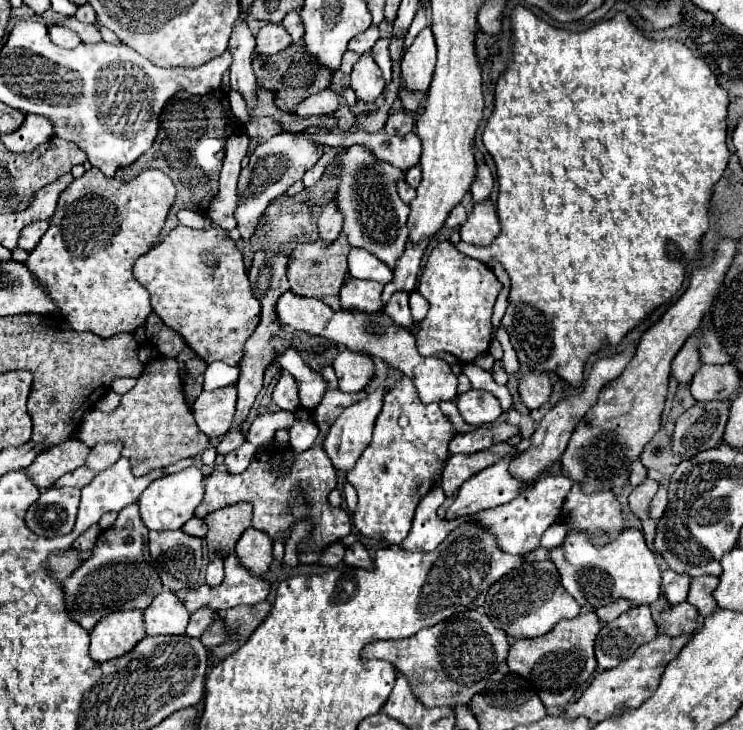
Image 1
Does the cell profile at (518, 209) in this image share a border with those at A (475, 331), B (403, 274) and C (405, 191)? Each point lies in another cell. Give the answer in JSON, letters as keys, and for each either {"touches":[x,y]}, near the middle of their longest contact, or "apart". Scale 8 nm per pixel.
{"A":{"touches":[470,256]},"B":"apart","C":"apart"}

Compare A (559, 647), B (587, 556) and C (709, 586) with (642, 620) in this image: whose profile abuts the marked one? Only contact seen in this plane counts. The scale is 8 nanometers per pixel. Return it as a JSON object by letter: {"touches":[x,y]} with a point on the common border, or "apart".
{"A":{"touches":[593,646]},"B":{"touches":[640,605]},"C":"apart"}

